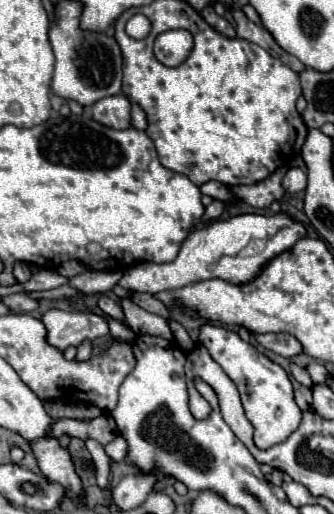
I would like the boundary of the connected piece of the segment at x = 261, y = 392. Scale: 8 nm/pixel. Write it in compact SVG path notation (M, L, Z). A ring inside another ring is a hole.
M203 324L199 328L199 342L209 350L211 358L225 370L225 374L237 384L247 420L255 428L253 442L257 448L269 448L283 442L301 422L301 408L293 400L293 386L287 372L261 354L255 346L241 340L235 330L215 324Z

